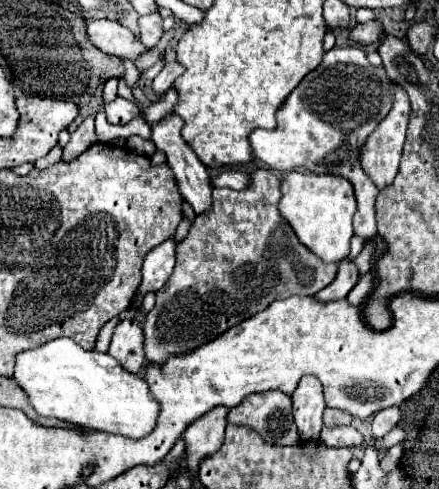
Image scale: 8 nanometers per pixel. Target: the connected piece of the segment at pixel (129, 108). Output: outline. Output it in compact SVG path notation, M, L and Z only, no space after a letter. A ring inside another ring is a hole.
M118 97L116 101L104 105L104 113L106 113L106 121L108 121L108 123L124 125L124 123L128 123L130 119L138 117L138 107L136 107L134 103L130 103L130 101Z

